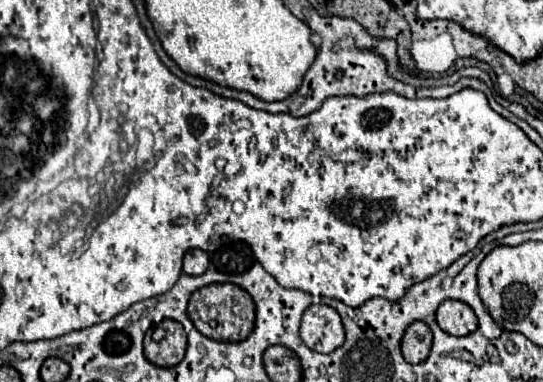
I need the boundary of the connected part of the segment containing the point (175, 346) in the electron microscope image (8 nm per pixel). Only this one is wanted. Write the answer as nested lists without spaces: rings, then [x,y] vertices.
[[[163,320],[159,324],[165,330],[165,338],[161,342],[151,340],[151,334],[145,336],[145,356],[149,362],[157,366],[175,366],[185,356],[187,348],[187,334],[183,326],[175,320]]]

